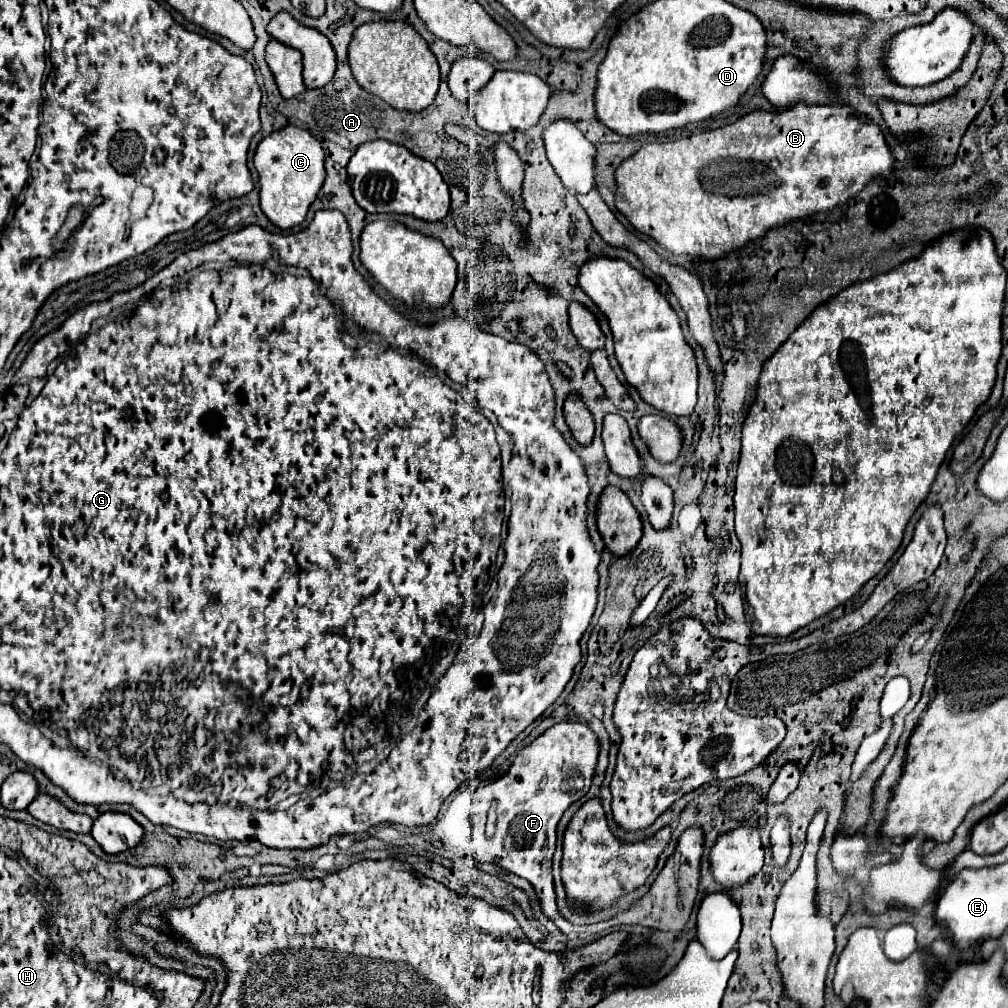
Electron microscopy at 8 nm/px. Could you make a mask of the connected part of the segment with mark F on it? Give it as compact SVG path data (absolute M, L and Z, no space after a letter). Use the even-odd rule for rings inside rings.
M557 723L551 729L547 729L543 735L539 735L529 747L521 749L515 763L511 765L511 769L497 779L491 785L485 785L481 789L477 789L475 799L489 799L489 807L495 805L495 832L494 834L488 833L487 829L490 828L490 811L487 815L486 835L485 837L485 821L483 817L477 817L477 821L473 823L473 839L471 839L471 855L477 861L485 861L485 863L493 863L509 873L515 873L523 879L527 879L541 903L541 909L545 913L547 919L551 919L561 933L571 933L577 931L579 927L567 923L555 905L555 891L553 891L553 877L551 877L551 857L555 853L555 843L557 843L557 823L561 819L561 815L565 813L565 809L575 803L579 797L583 797L591 785L593 779L593 769L597 765L597 737L595 733L583 725L583 723Z

